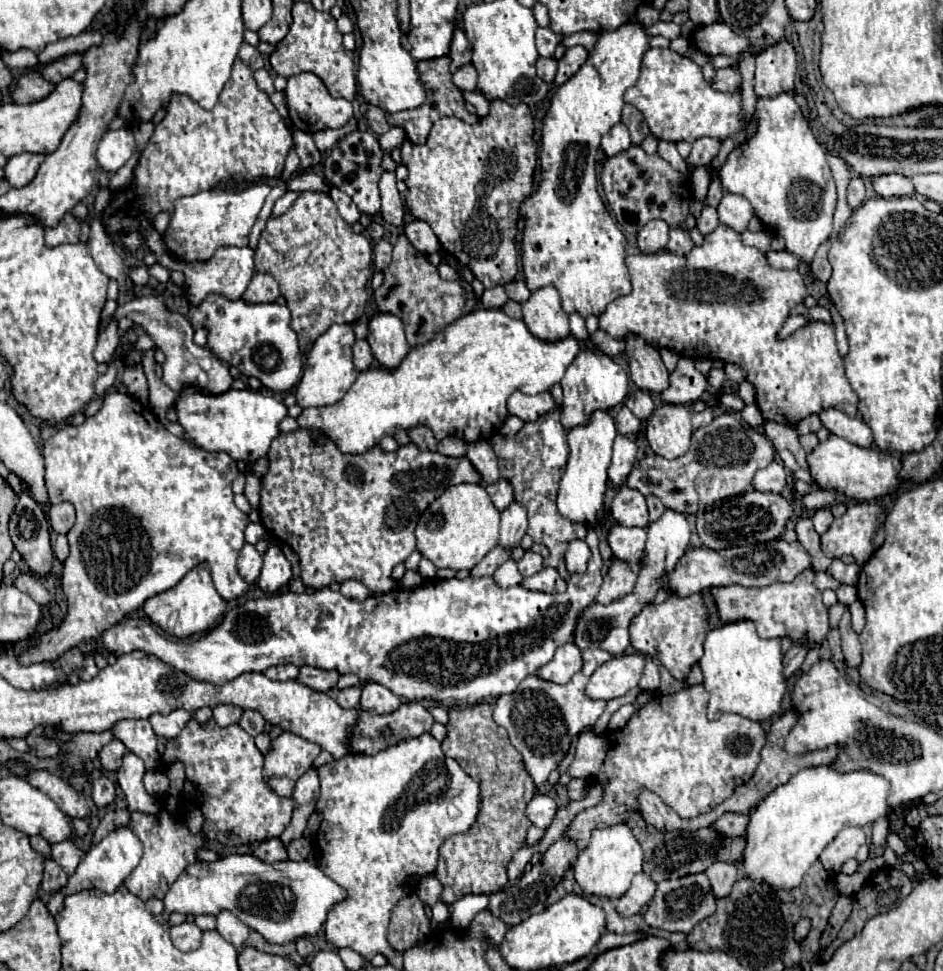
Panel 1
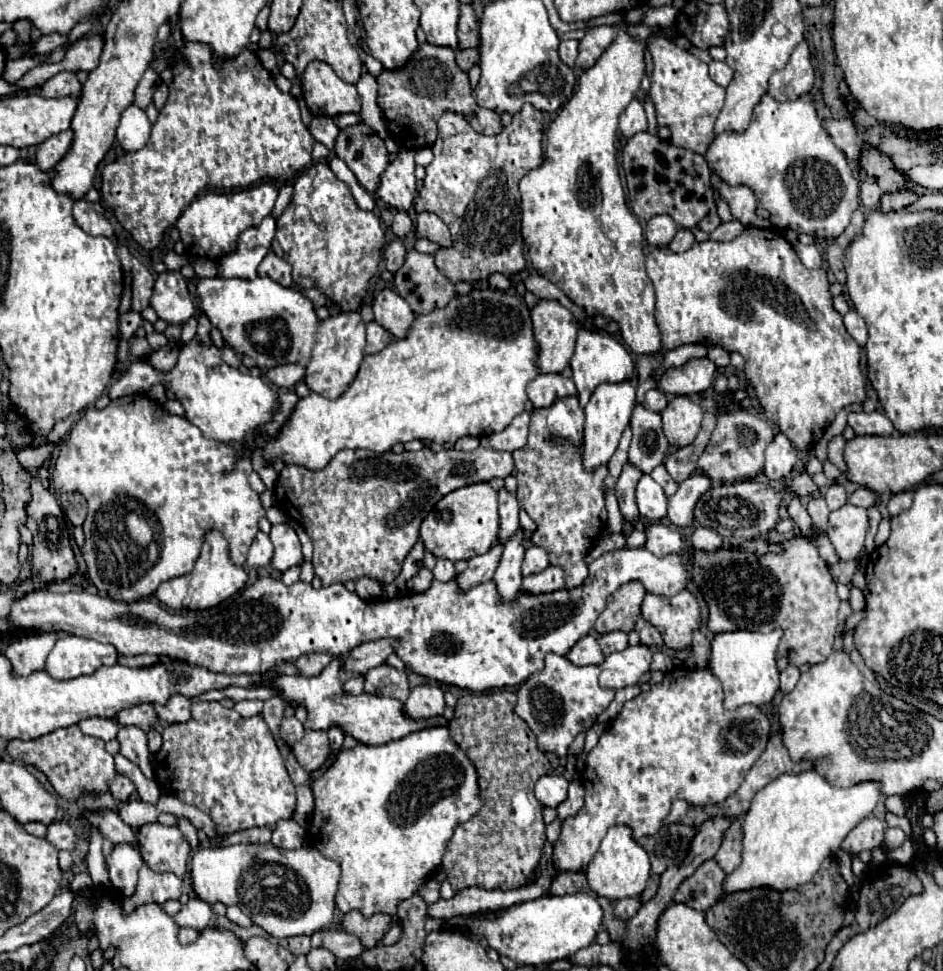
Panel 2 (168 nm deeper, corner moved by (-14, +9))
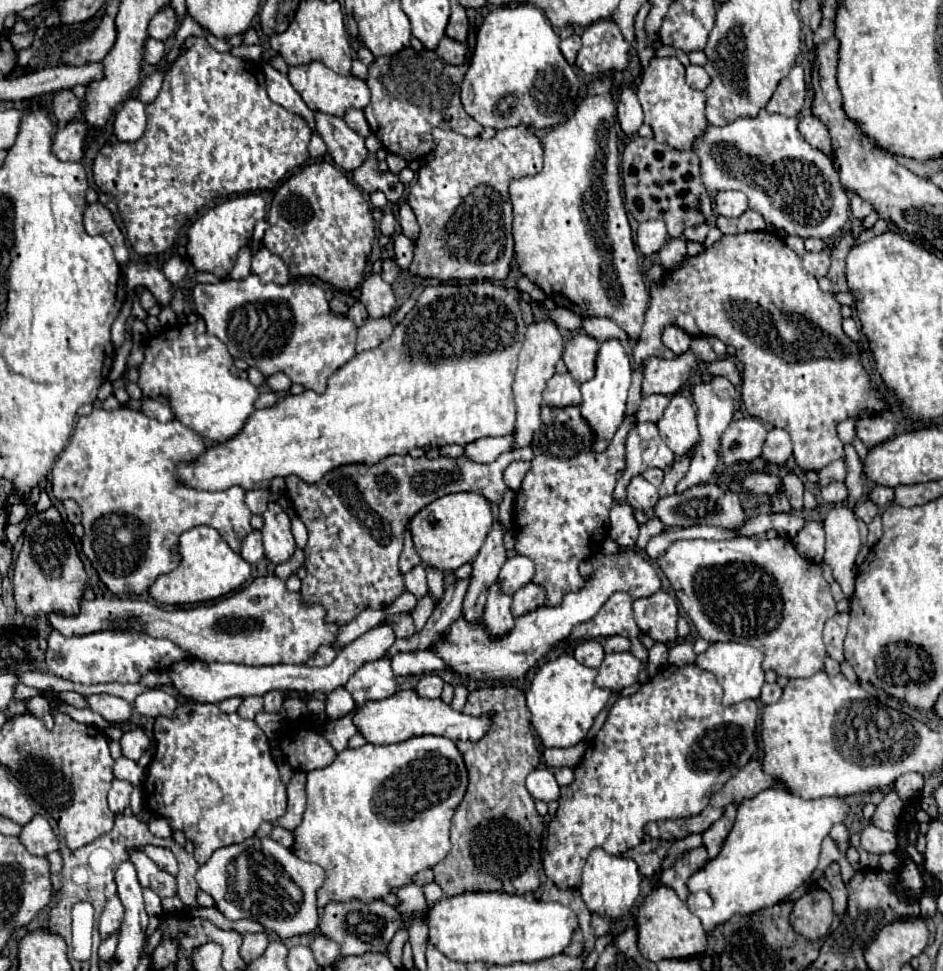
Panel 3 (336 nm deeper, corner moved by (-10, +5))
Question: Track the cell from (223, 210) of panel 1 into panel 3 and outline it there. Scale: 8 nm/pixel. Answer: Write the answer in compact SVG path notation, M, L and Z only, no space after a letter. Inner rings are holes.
M247 193L247 195L237 195L221 205L205 211L199 215L193 225L187 229L187 255L195 271L209 271L217 275L219 279L225 279L235 265L239 249L249 243L253 237L253 227L259 219L263 219L267 213L267 203L261 195L257 193Z

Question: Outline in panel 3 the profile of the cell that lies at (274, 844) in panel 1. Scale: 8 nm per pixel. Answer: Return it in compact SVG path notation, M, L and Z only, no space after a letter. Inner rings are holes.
M275 825L275 827L273 827L271 837L273 837L277 843L281 843L283 847L293 847L293 843L295 843L293 833L291 833L291 831L287 831L287 829L283 829L283 827L279 827L279 825Z

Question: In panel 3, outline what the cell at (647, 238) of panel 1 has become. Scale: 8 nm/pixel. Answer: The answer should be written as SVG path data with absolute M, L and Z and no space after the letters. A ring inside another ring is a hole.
M645 221L637 227L637 247L643 255L657 253L667 241L667 227L663 221Z

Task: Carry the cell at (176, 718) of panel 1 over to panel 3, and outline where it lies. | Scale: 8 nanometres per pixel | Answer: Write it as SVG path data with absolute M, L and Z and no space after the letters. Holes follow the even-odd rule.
M151 689L151 691L145 691L141 693L137 699L135 699L135 709L143 715L143 717L151 717L151 719L157 719L157 717L175 717L175 709L177 709L177 701L175 697L159 691L159 689Z

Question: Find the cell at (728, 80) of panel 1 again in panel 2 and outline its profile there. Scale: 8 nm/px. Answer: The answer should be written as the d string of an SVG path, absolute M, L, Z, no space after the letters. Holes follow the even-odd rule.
M711 61L711 63L709 63L709 77L711 77L717 85L727 87L729 81L731 81L731 77L733 77L733 71L731 71L731 67L729 67L727 63L723 63L723 61Z

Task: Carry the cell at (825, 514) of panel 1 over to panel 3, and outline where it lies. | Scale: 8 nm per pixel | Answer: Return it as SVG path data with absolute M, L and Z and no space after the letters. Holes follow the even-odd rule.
M829 483L821 489L821 497L827 503L843 503L847 501L847 487L845 483Z

